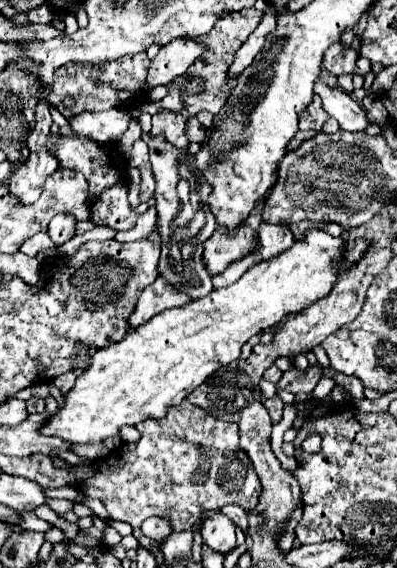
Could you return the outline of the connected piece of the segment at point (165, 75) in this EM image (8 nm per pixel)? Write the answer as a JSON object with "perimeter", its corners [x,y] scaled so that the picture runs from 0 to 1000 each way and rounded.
{"perimeter":[[[436,69],[431,76],[411,79],[395,100],[375,114],[375,129],[365,139],[370,157],[395,150],[416,150],[466,129],[466,121],[511,93],[516,86],[481,69]]]}

